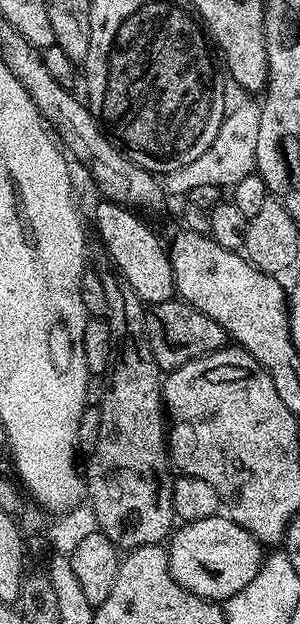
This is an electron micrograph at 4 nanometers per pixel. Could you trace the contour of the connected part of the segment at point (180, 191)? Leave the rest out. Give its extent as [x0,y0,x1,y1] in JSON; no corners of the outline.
[161,103,260,197]

